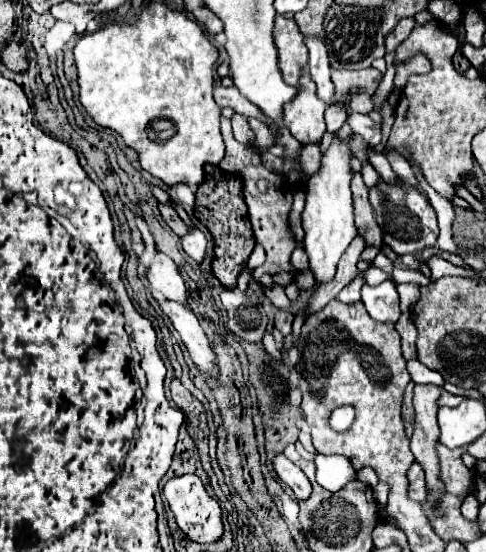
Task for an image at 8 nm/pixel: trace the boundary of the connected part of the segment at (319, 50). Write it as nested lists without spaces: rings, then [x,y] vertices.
[[[305,37],[307,49],[309,49],[309,73],[313,81],[317,83],[319,97],[329,105],[333,103],[333,83],[329,75],[329,53],[321,37]]]

